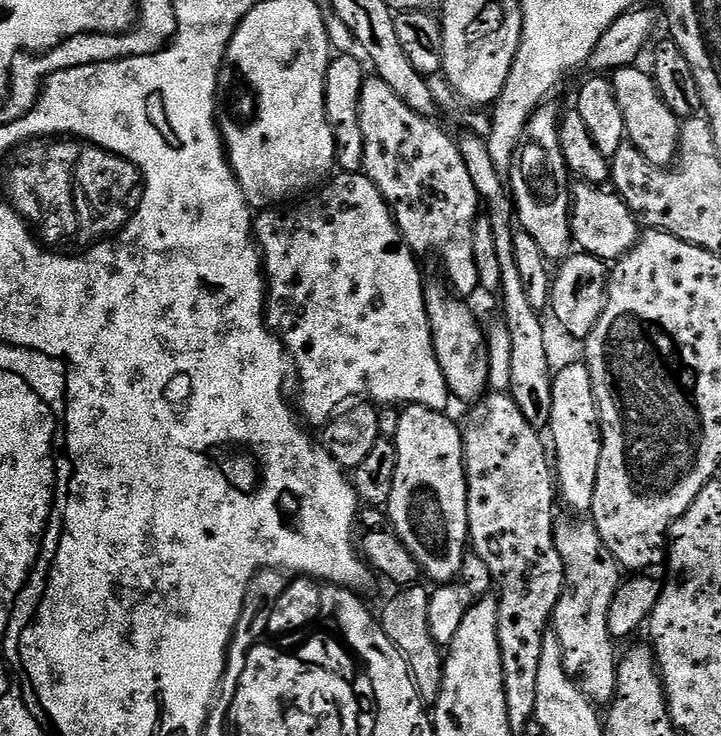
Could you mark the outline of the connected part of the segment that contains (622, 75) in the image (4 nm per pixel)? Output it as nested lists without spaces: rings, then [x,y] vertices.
[[[640,66],[617,68],[611,73],[610,79],[612,89],[616,92],[616,101],[624,115],[627,139],[649,162],[660,168],[668,168],[680,151],[681,117],[664,100],[655,79],[649,73],[647,76]]]

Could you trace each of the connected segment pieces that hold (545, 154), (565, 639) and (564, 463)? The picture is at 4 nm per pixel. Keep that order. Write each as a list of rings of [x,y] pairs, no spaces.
[[[549,106],[536,109],[528,121],[528,130],[523,137],[514,161],[516,192],[514,188],[514,216],[519,227],[538,242],[545,260],[560,262],[573,251],[572,238],[572,188],[568,163],[560,141],[561,117]]]
[[[557,519],[554,530],[558,554],[562,554],[564,563],[564,589],[558,598],[558,606],[554,606],[550,626],[558,634],[558,642],[562,642],[562,658],[568,677],[578,686],[583,696],[597,706],[604,706],[616,694],[618,651],[616,652],[617,645],[610,634],[610,602],[614,602],[614,594],[620,589],[622,569],[606,542],[602,542],[602,534],[598,534],[591,519],[572,519],[576,520]]]
[[[575,362],[557,371],[552,377],[552,409],[550,410],[550,422],[552,432],[552,444],[554,449],[554,479],[558,485],[558,496],[568,508],[573,508],[573,513],[588,514],[592,511],[594,502],[594,482],[598,482],[598,458],[602,454],[600,441],[600,421],[596,410],[596,395],[590,378],[590,370],[587,363]]]

